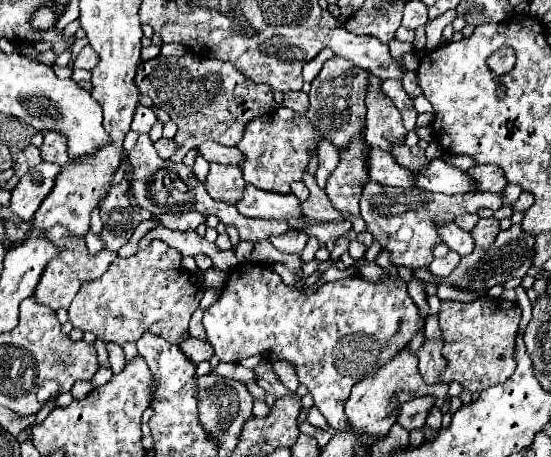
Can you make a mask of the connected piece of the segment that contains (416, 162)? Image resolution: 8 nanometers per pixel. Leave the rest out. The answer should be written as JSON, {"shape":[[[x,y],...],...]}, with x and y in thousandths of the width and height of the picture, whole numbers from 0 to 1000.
{"shape":[[[726,315],[726,319],[711,319],[708,328],[711,341],[719,341],[719,350],[726,359],[733,359],[733,368],[740,372],[759,372],[759,368],[770,368],[777,359],[773,341],[770,341],[770,328],[762,319],[751,319],[751,324],[740,324],[737,315]]]}

